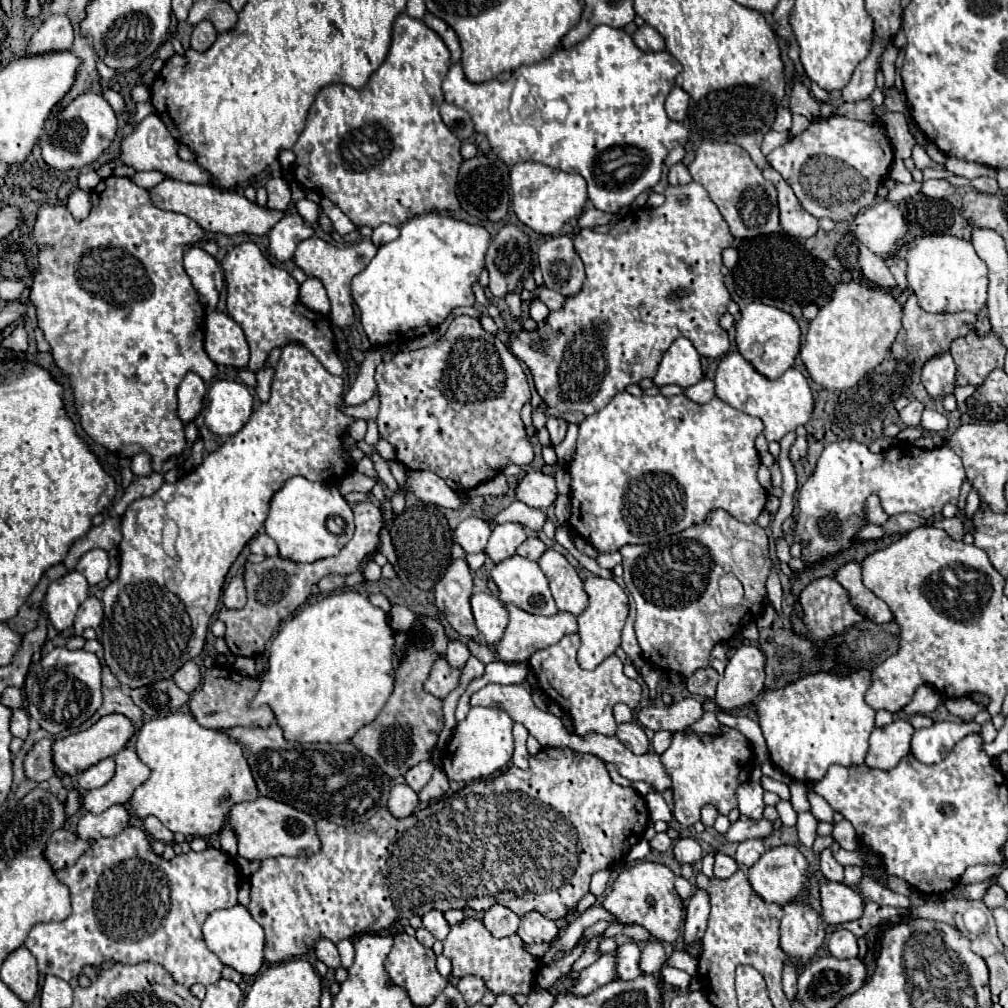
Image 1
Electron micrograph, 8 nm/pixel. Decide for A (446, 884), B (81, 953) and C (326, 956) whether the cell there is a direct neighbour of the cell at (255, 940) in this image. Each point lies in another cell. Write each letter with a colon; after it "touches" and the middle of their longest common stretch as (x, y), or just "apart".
A: touches (263, 933)
B: touches (204, 937)
C: apart

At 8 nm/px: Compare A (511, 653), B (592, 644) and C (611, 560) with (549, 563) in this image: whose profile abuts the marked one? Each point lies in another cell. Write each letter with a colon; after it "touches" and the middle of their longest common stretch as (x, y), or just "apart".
A: touches (567, 612)
B: touches (586, 594)
C: apart

